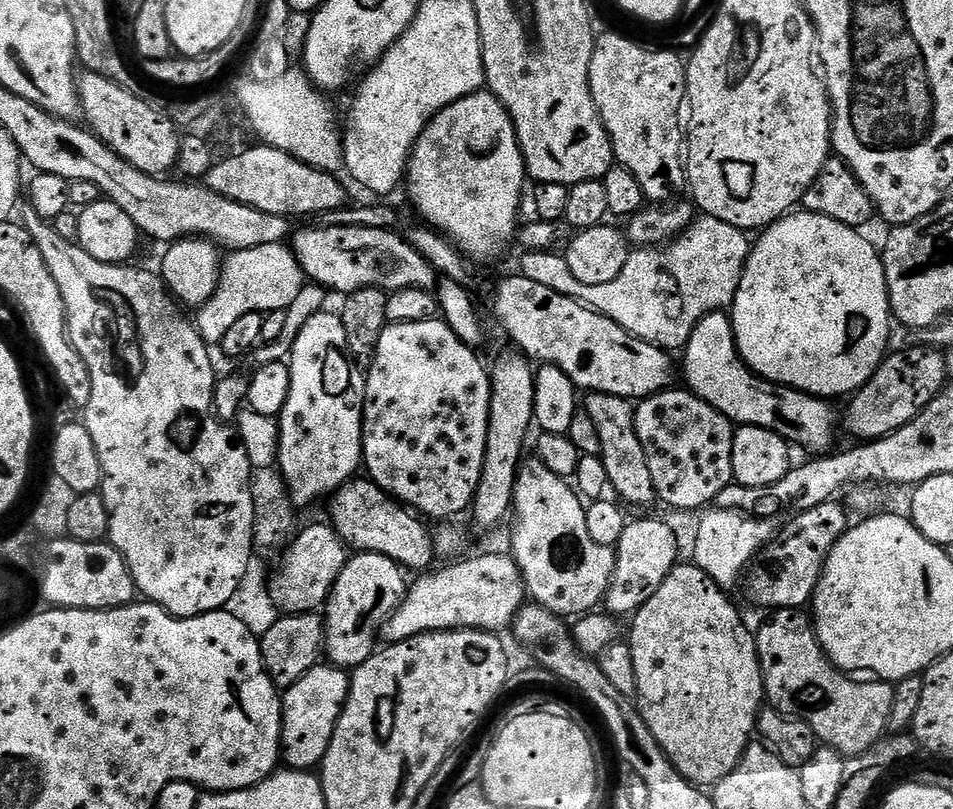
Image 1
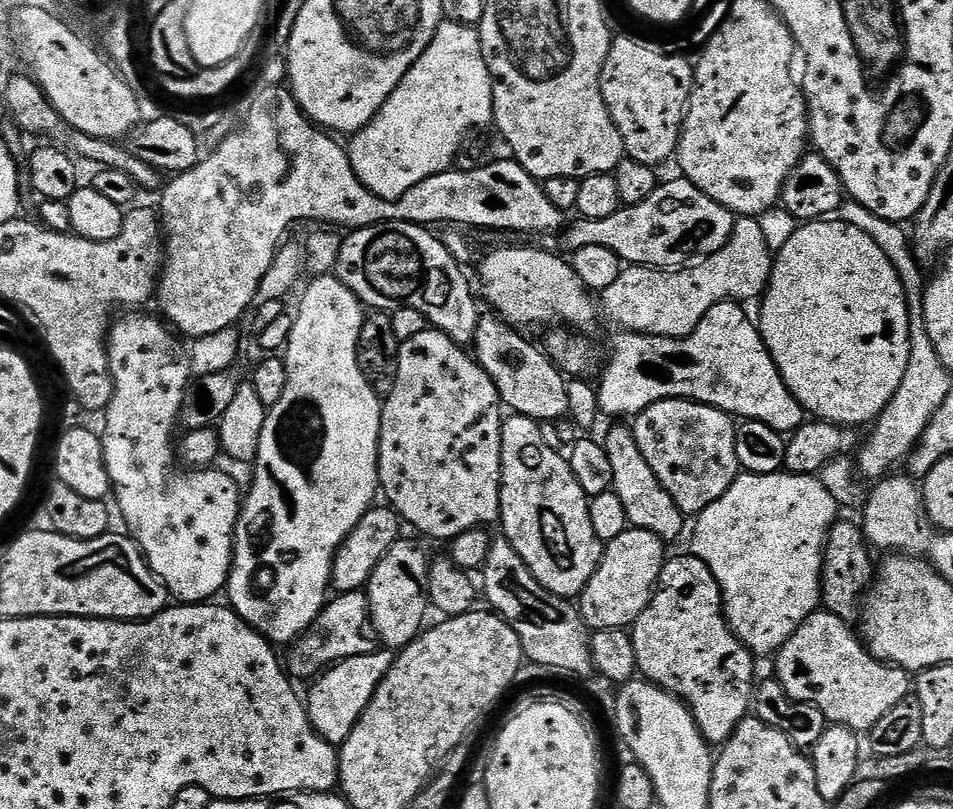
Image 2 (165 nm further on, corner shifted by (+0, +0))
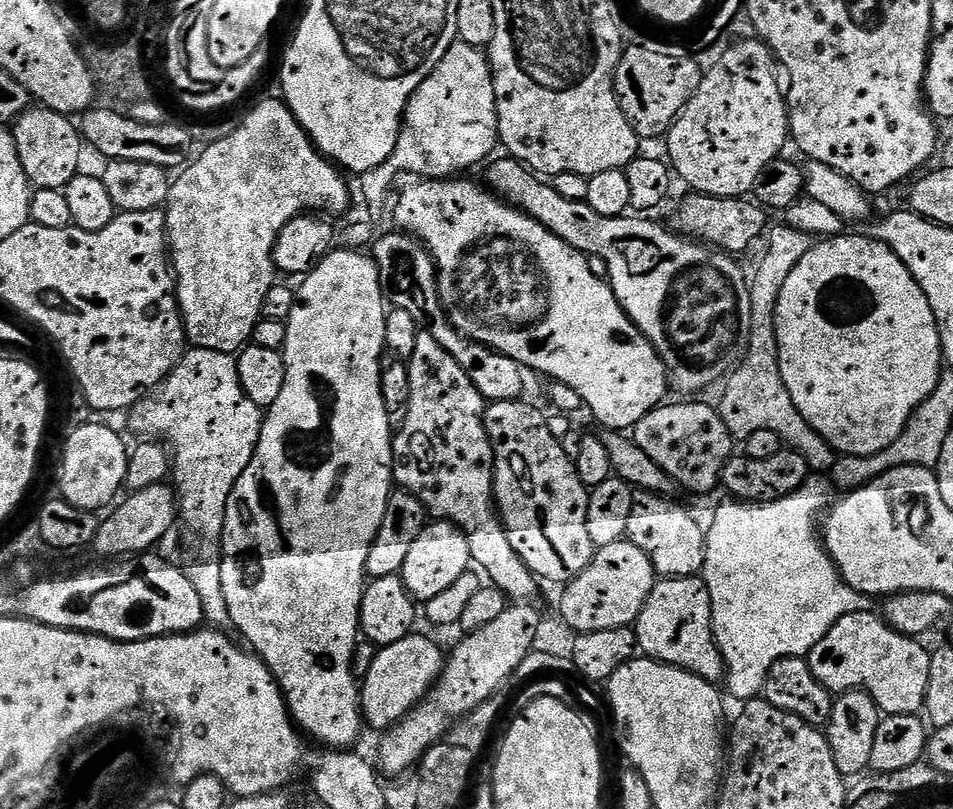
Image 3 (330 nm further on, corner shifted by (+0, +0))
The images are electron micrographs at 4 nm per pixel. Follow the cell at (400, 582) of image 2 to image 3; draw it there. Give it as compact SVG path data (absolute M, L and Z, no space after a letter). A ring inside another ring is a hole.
M433 519L425 523L422 534L418 534L409 556L399 572L406 590L417 602L427 602L446 591L473 563L468 535L457 524L449 520Z

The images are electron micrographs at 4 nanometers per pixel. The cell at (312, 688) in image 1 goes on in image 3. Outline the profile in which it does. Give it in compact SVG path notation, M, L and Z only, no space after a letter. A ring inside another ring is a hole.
M415 634L402 638L390 646L379 649L368 664L368 673L360 684L360 710L365 725L379 730L393 728L404 716L410 715L420 701L436 687L444 672L445 649L439 648L429 638Z

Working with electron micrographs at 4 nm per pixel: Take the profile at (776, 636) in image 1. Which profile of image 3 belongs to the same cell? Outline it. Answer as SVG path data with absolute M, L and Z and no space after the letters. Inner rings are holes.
M875 611L848 612L834 626L830 626L830 634L814 646L807 654L810 674L826 686L826 690L833 694L841 692L868 692L870 698L879 706L884 716L917 715L923 709L926 698L926 682L930 682L930 658L932 652L924 649L919 639L898 634Z

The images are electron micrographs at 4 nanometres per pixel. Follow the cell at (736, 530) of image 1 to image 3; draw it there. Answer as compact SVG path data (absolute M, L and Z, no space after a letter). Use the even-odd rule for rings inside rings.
M810 474L807 475L804 479L802 486L799 487L798 490L791 492L788 495L780 496L778 499L768 500L766 503L753 503L752 501L737 501L737 500L726 500L726 503L720 505L714 512L714 516L712 518L712 522L707 525L705 531L705 544L706 544L706 554L704 555L704 571L702 573L702 579L704 584L708 588L708 593L710 594L710 602L712 603L712 633L714 634L714 638L716 639L716 645L718 646L718 650L722 654L722 658L724 659L724 671L726 673L726 685L728 684L728 692L727 695L734 699L740 700L739 702L747 702L749 700L757 699L763 693L764 683L766 682L766 674L770 670L770 666L774 666L774 662L778 662L782 658L786 658L787 656L803 656L807 657L807 654L810 650L814 650L814 646L818 646L818 642L822 642L822 638L826 638L826 634L830 634L830 626L834 626L834 622L838 622L838 618L842 618L848 612L867 612L869 609L873 607L874 604L873 597L864 595L863 592L859 592L858 590L854 590L851 586L849 586L846 581L840 576L840 571L836 568L836 563L832 560L832 555L828 552L827 548L824 547L822 536L820 533L820 529L822 526L822 519L827 513L828 508L831 507L831 504L834 500L834 495L832 496L832 492L834 493L834 485L831 479L824 474Z

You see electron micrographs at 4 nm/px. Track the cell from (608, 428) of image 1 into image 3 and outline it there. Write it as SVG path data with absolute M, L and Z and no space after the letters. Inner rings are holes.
M637 491L632 497L630 526L626 539L652 559L657 577L700 576L704 571L704 555L706 554L705 525L703 523L700 525L682 505L675 504L674 500L657 495L655 492Z

